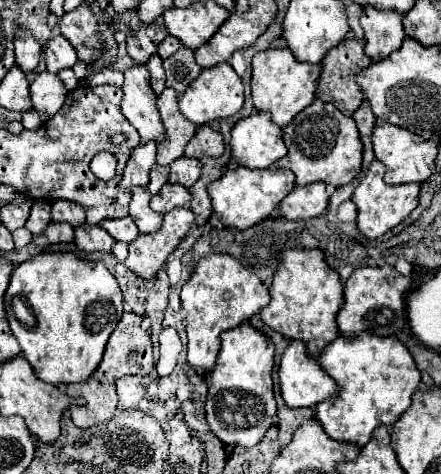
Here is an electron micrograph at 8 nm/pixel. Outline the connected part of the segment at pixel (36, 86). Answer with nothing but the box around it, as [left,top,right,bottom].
[30,71,68,121]

